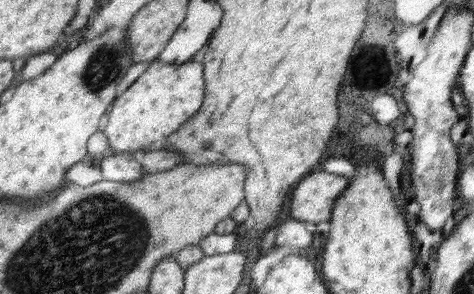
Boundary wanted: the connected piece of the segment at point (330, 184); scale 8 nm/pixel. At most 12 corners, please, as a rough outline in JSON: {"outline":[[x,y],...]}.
{"outline":[[323,170],[292,189],[289,215],[329,221],[348,177]]}

